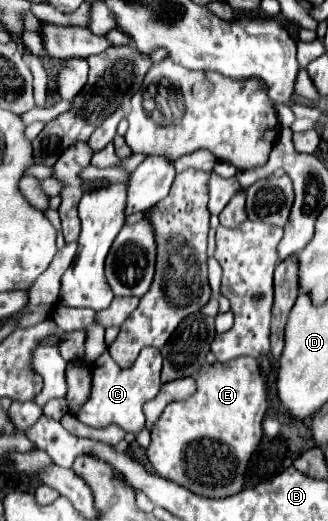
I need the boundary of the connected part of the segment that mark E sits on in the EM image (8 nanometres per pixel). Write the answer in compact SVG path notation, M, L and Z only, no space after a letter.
M239 356L225 364L205 364L197 376L197 392L189 400L171 402L151 430L147 458L155 472L203 498L227 498L243 490L249 460L263 438L263 418L269 408L267 378L251 356Z

